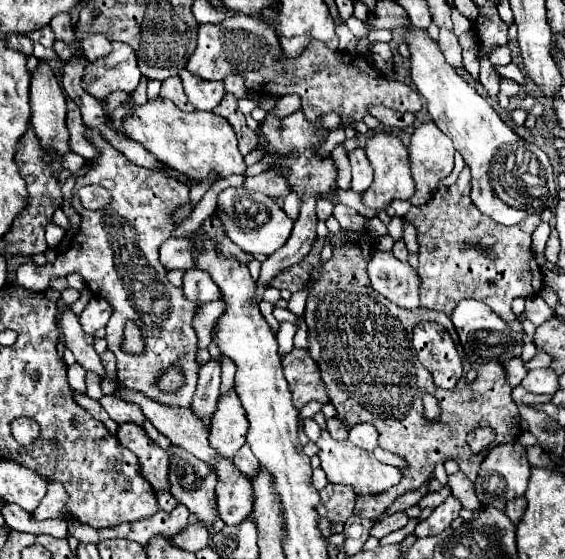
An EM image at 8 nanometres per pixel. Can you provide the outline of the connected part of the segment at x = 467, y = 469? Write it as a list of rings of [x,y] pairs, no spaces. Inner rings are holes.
[[[340,230],[340,234],[330,234],[326,242],[332,244],[334,254],[326,262],[320,278],[312,284],[312,292],[306,302],[304,322],[308,326],[308,352],[320,366],[322,380],[326,382],[326,388],[330,394],[330,402],[336,408],[336,418],[340,418],[348,428],[352,428],[354,424],[364,424],[364,422],[372,424],[380,432],[378,446],[402,456],[410,464],[410,470],[402,472],[400,484],[389,488],[386,494],[378,494],[378,498],[358,498],[356,500],[354,514],[374,520],[404,492],[422,488],[426,484],[426,480],[432,476],[434,466],[442,464],[446,460],[456,460],[460,464],[460,470],[470,480],[476,480],[480,462],[484,460],[486,450],[480,454],[474,454],[466,442],[466,434],[474,428],[488,426],[488,428],[496,430],[494,444],[514,442],[516,438],[520,438],[520,432],[522,432],[520,414],[518,414],[518,406],[510,398],[512,388],[506,382],[506,371],[500,362],[479,364],[478,378],[472,384],[466,384],[464,380],[460,380],[452,390],[438,388],[432,382],[432,374],[426,368],[422,368],[422,364],[418,362],[418,356],[414,354],[414,348],[410,342],[410,334],[418,322],[434,320],[434,322],[446,326],[448,334],[458,344],[458,336],[456,336],[452,320],[446,314],[438,314],[438,312],[430,312],[430,310],[422,310],[422,308],[418,308],[416,312],[402,310],[400,306],[394,306],[388,298],[382,298],[382,294],[374,294],[374,290],[370,290],[366,264],[374,252],[374,240],[366,232]],[[424,394],[436,396],[436,400],[442,406],[442,416],[434,424],[424,422],[424,418],[422,418],[422,396]]]

